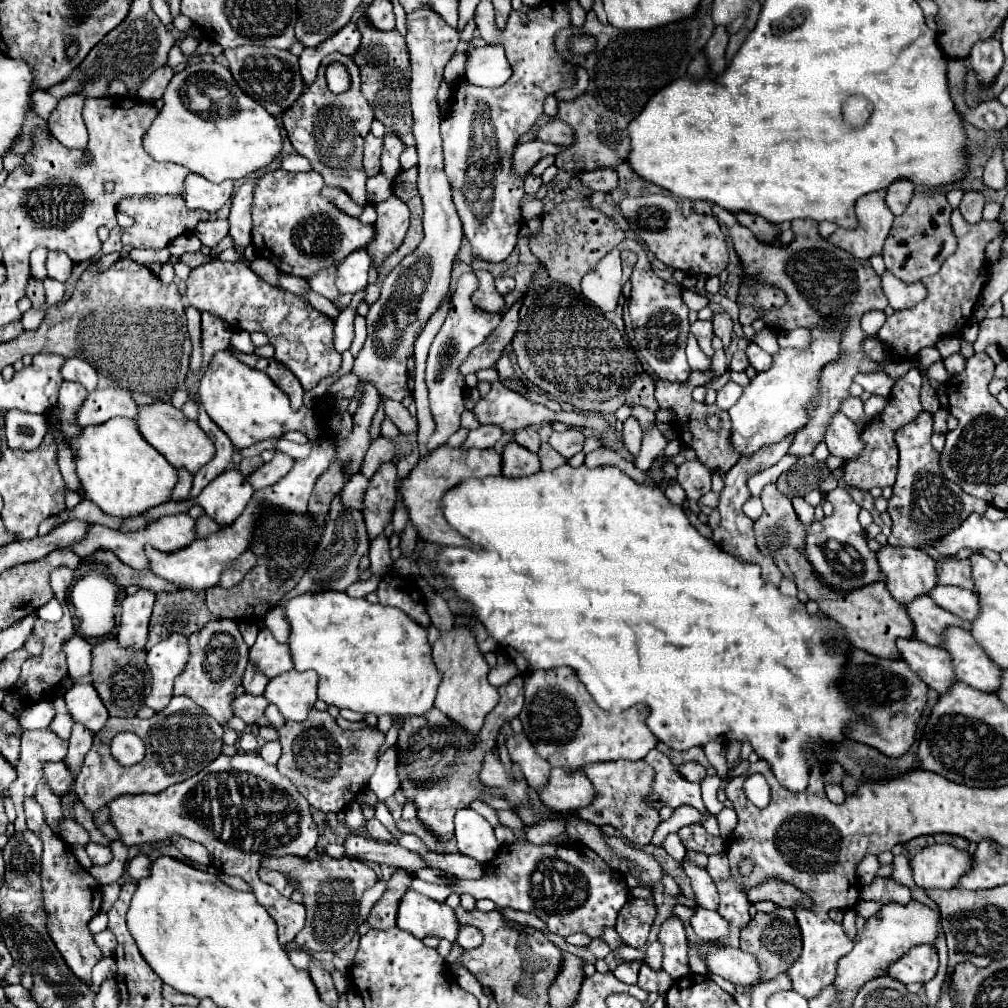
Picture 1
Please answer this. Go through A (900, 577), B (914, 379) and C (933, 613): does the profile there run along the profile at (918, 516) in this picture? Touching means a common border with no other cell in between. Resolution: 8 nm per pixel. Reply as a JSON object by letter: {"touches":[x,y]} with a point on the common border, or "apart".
{"A":{"touches":[902,545]},"B":{"touches":[897,447]},"C":"apart"}

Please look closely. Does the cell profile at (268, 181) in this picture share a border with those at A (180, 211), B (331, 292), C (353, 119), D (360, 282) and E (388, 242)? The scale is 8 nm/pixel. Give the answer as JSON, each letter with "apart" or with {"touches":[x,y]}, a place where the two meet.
{"A":"apart","B":{"touches":[321,269]},"C":{"touches":[320,174]},"D":{"touches":[351,252]},"E":{"touches":[373,237]}}

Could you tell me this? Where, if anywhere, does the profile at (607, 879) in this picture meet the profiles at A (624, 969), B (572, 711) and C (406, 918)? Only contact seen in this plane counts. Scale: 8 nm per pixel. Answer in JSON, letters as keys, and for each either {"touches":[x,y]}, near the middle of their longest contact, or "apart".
{"A":"apart","B":"apart","C":{"touches":[426,896]}}

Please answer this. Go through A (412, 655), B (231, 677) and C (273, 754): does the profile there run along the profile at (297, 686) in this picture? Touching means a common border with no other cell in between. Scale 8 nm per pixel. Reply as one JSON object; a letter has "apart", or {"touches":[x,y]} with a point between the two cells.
{"A":{"touches":[317,679]},"B":"apart","C":"apart"}

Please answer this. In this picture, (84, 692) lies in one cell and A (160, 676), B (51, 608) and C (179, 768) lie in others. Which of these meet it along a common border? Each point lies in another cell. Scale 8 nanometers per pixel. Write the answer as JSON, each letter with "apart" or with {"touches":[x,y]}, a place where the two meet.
{"A":"apart","B":"apart","C":{"touches":[102,726]}}

